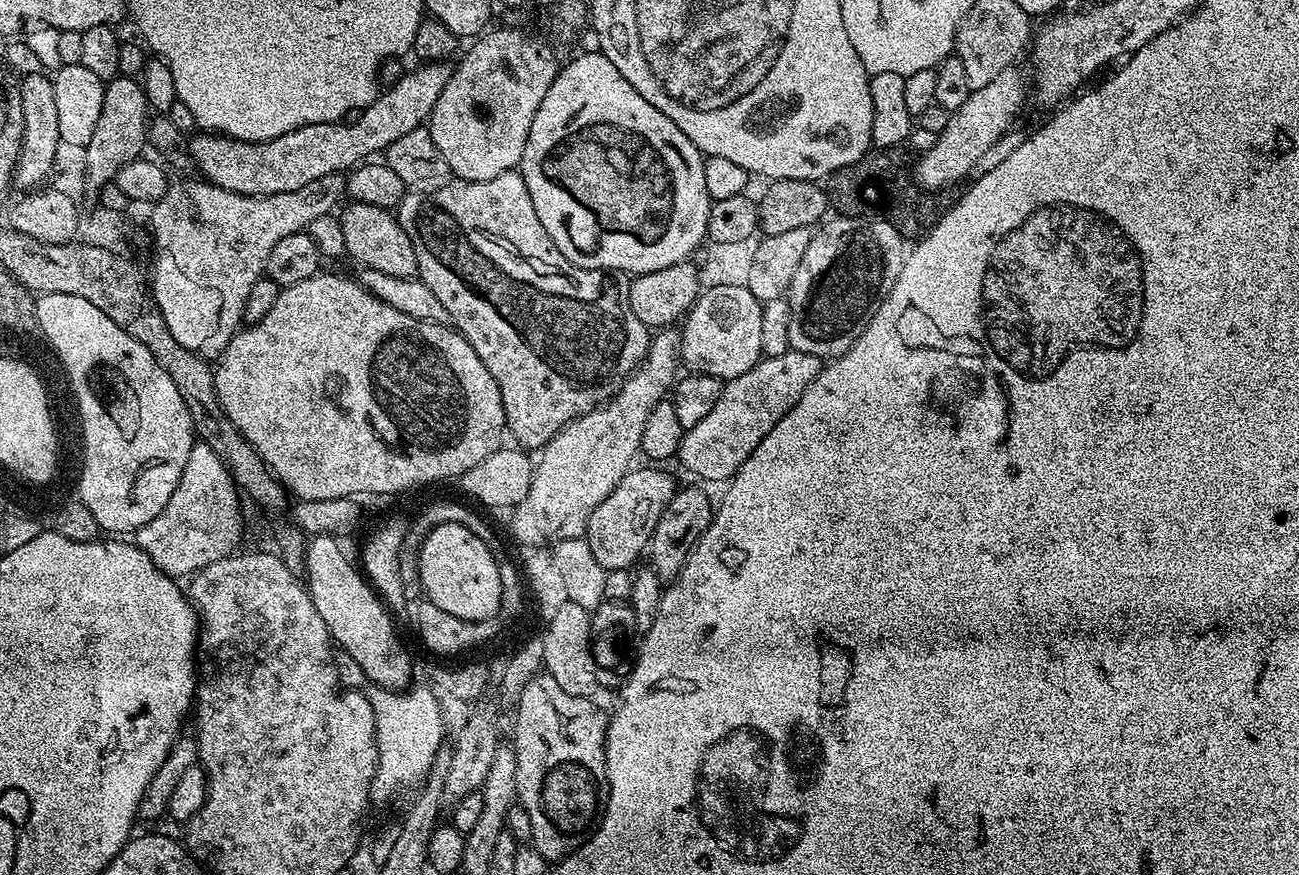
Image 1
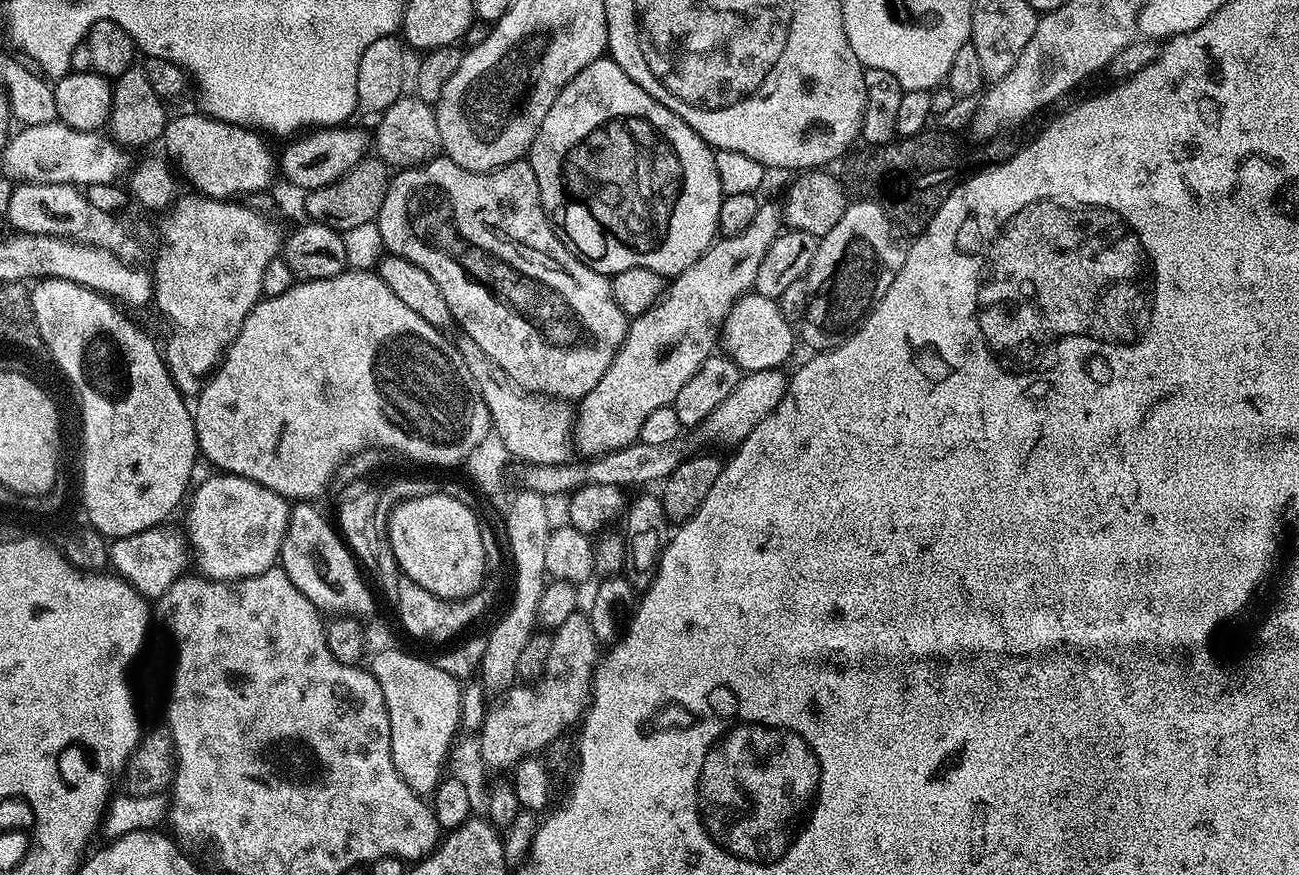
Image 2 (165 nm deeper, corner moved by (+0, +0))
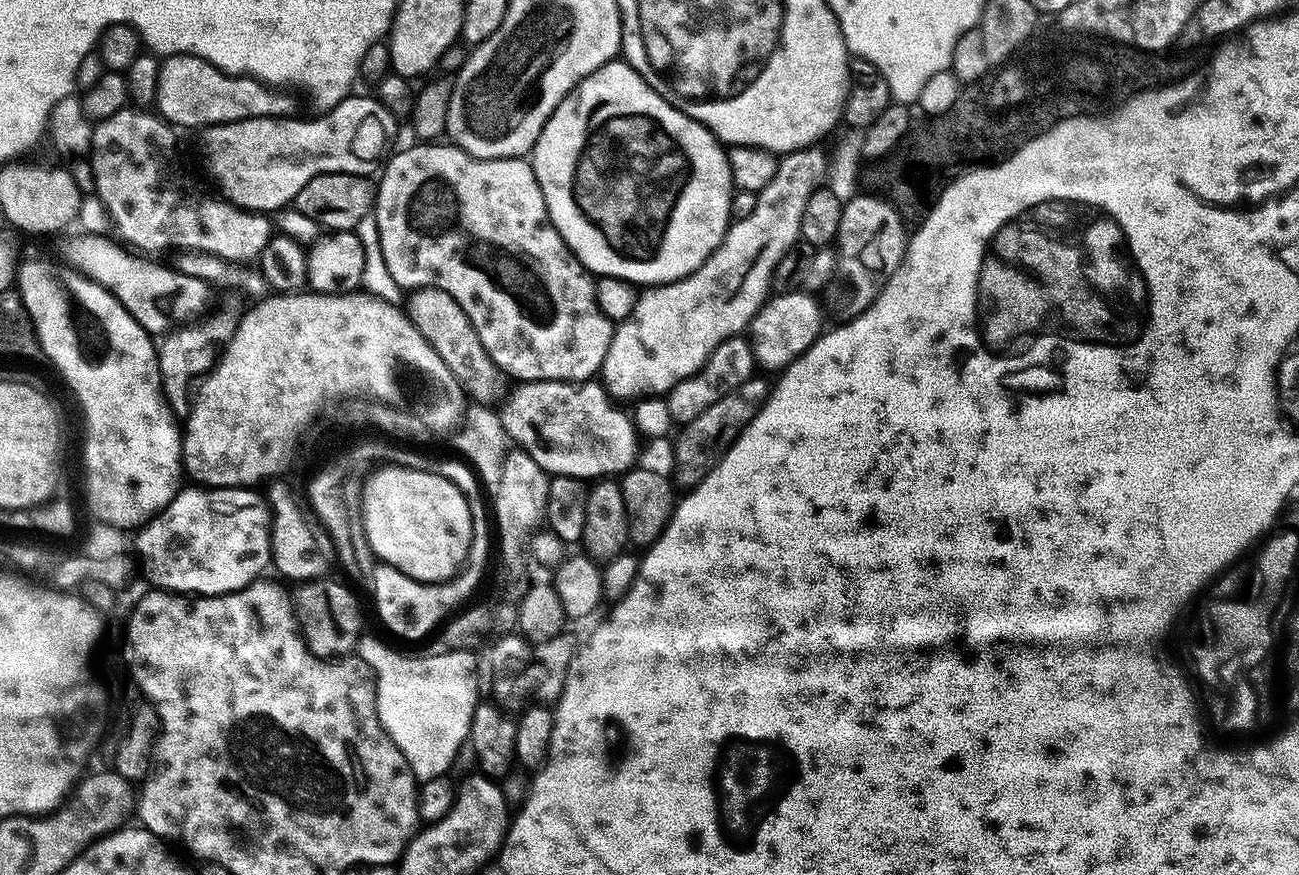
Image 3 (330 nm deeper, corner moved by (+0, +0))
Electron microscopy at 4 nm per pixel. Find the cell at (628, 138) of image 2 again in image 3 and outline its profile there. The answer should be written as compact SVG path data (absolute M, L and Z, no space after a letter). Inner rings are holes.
M623 59L609 60L601 68L594 70L594 74L581 80L570 95L562 98L562 102L556 107L554 114L550 114L546 126L538 134L536 145L530 153L530 163L538 178L538 186L544 195L548 217L553 226L568 249L580 259L580 263L597 277L613 276L626 280L633 286L669 284L701 268L716 247L724 243L724 236L728 233L732 220L734 185L725 145L717 140L716 135L705 124L699 124L685 112L666 102L666 98L654 91Z

